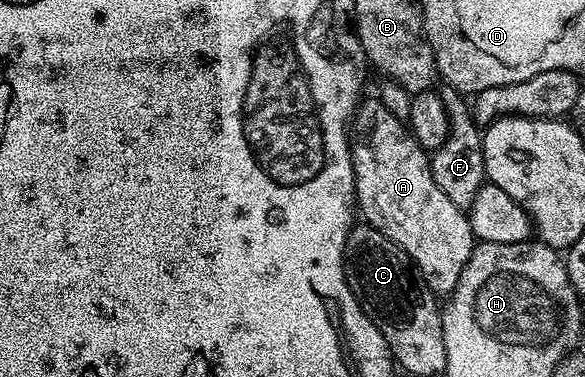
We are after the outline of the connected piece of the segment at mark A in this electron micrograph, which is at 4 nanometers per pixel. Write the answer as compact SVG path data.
M378 98L365 99L357 107L354 119L350 124L350 140L352 143L352 169L356 179L356 203L363 219L371 224L390 242L394 242L416 263L416 269L424 276L424 281L437 297L447 297L458 286L462 278L462 270L472 257L474 237L465 209L454 206L442 190L438 190L438 182L434 182L432 162L429 153L412 136L412 129L407 123L394 114L390 114L387 106Z

